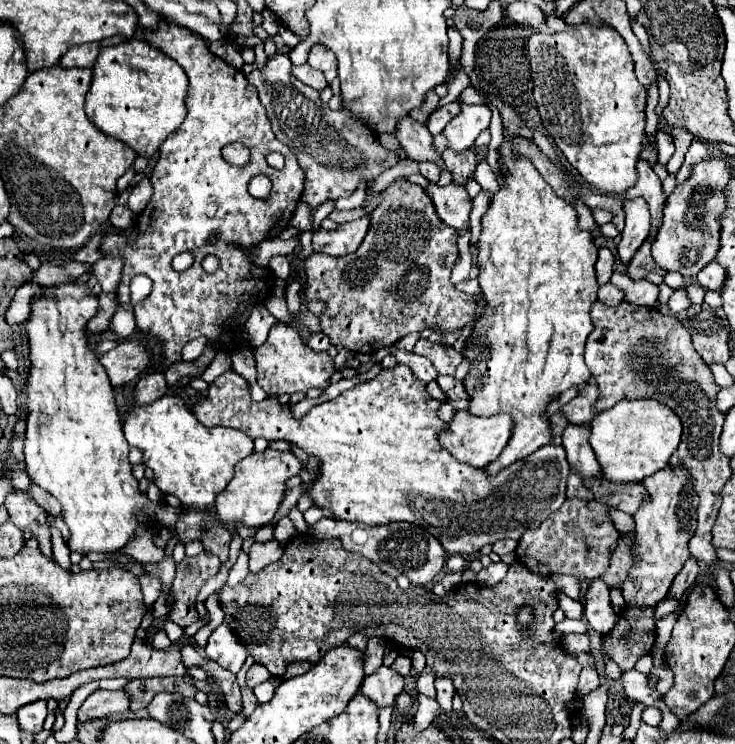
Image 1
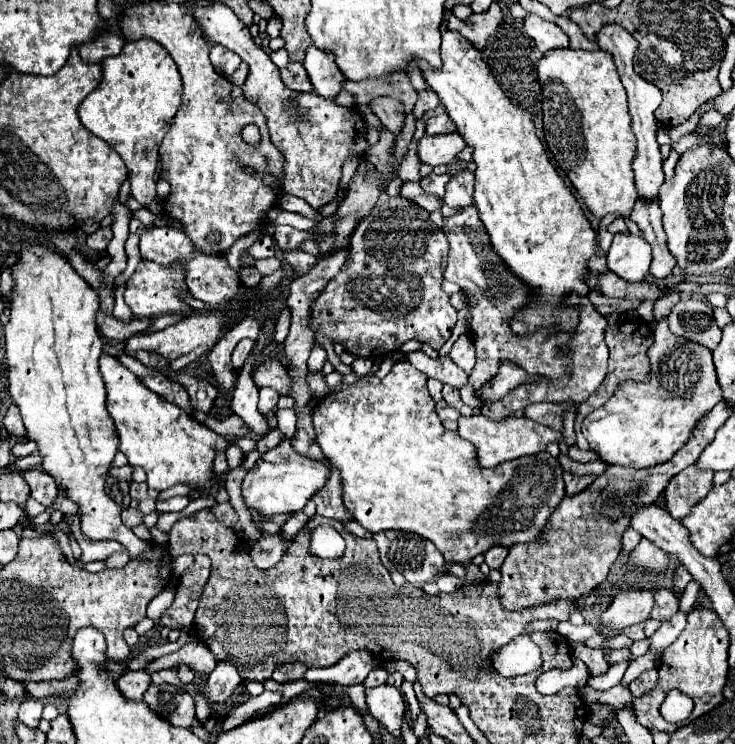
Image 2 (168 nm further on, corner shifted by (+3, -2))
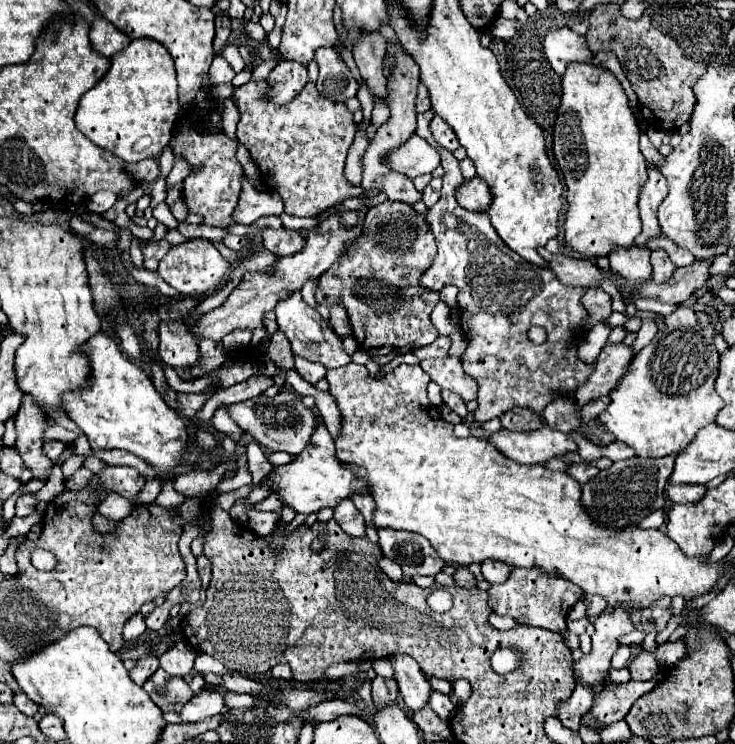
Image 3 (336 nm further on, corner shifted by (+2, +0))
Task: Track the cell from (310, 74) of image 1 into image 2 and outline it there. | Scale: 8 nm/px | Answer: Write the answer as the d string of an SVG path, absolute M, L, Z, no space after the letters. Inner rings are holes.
M289 62L285 68L279 70L279 74L281 74L281 80L287 88L291 88L295 92L313 92L311 80L309 80L303 64Z

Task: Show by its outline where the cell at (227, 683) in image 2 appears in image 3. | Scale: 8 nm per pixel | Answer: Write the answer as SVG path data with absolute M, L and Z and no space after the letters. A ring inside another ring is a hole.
M206 686L196 696L192 696L192 700L182 708L182 714L180 714L182 722L200 722L214 714L224 712L226 710L224 698L226 694L218 692L216 686Z

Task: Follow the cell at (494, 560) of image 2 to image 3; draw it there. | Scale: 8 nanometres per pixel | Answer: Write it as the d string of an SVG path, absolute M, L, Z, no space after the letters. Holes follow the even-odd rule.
M486 560L486 562L482 562L482 574L492 584L504 582L508 578L510 570L512 570L512 566L502 562L502 560Z

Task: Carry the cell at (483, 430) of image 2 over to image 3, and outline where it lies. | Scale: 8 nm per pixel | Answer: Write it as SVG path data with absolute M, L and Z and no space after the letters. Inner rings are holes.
M548 426L530 432L500 428L498 432L488 432L486 440L494 444L500 454L518 464L542 464L554 456L576 450L576 442L570 438L570 434L550 430Z

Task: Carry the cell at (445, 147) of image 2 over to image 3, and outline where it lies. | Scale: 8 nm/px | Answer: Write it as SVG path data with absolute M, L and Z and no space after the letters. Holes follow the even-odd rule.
M412 136L406 144L402 144L394 154L386 156L386 164L400 174L406 174L408 178L416 178L422 174L432 172L440 166L440 154L434 150L432 144L428 144L420 136Z

